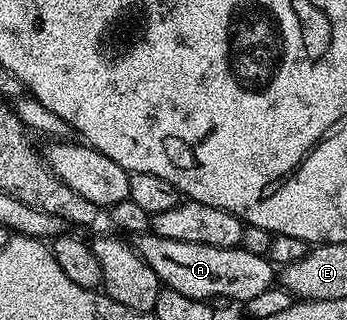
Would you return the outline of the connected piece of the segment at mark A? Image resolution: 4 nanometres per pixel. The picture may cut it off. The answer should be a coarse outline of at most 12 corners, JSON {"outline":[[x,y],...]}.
{"outline":[[136,237],[162,285],[206,302],[248,302],[274,265],[240,246]]}

